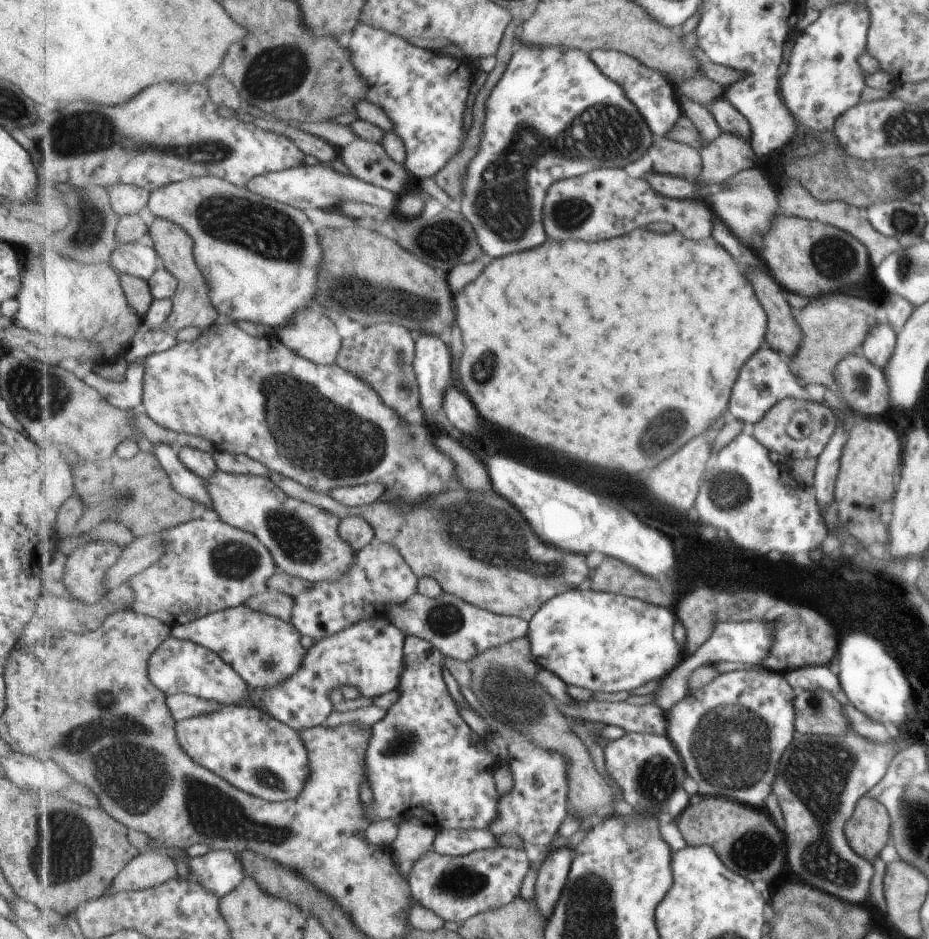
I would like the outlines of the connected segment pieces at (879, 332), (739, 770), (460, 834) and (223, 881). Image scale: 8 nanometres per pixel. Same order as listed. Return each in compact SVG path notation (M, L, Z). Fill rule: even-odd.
M880 321L879 325L868 330L868 336L861 344L862 355L881 372L895 342L894 333L887 322Z
M767 670L731 671L717 676L704 689L691 691L667 712L670 724L667 735L682 756L688 776L698 784L699 794L725 796L725 799L742 802L754 809L763 808L763 800L776 780L775 768L782 758L781 752L788 748L796 734L795 693L782 674Z
M487 829L440 830L434 840L434 849L442 855L461 856L499 847L496 834Z
M209 850L196 857L188 857L184 851L182 856L188 871L196 874L204 886L220 898L233 892L245 880L239 850Z

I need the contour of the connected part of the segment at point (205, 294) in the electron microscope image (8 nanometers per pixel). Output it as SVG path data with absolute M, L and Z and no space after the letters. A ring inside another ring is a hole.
M155 219L149 229L155 250L162 258L163 266L174 274L178 280L178 291L172 298L173 308L171 317L163 330L176 334L183 328L197 326L201 331L215 326L220 312L211 300L211 291L206 278L203 276L196 257L194 256L194 238L179 224L167 219Z

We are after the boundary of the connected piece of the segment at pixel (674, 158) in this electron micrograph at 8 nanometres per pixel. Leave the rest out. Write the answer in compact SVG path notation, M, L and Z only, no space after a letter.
M654 135L654 138L652 148L648 150L653 164L652 171L689 177L695 181L704 165L700 151L690 144L677 142L669 137Z

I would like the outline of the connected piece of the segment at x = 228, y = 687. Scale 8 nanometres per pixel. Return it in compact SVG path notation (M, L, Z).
M169 637L153 653L149 661L149 672L152 681L169 697L174 694L187 693L217 701L221 706L250 706L250 701L246 700L249 686L245 679L219 654L192 640Z

